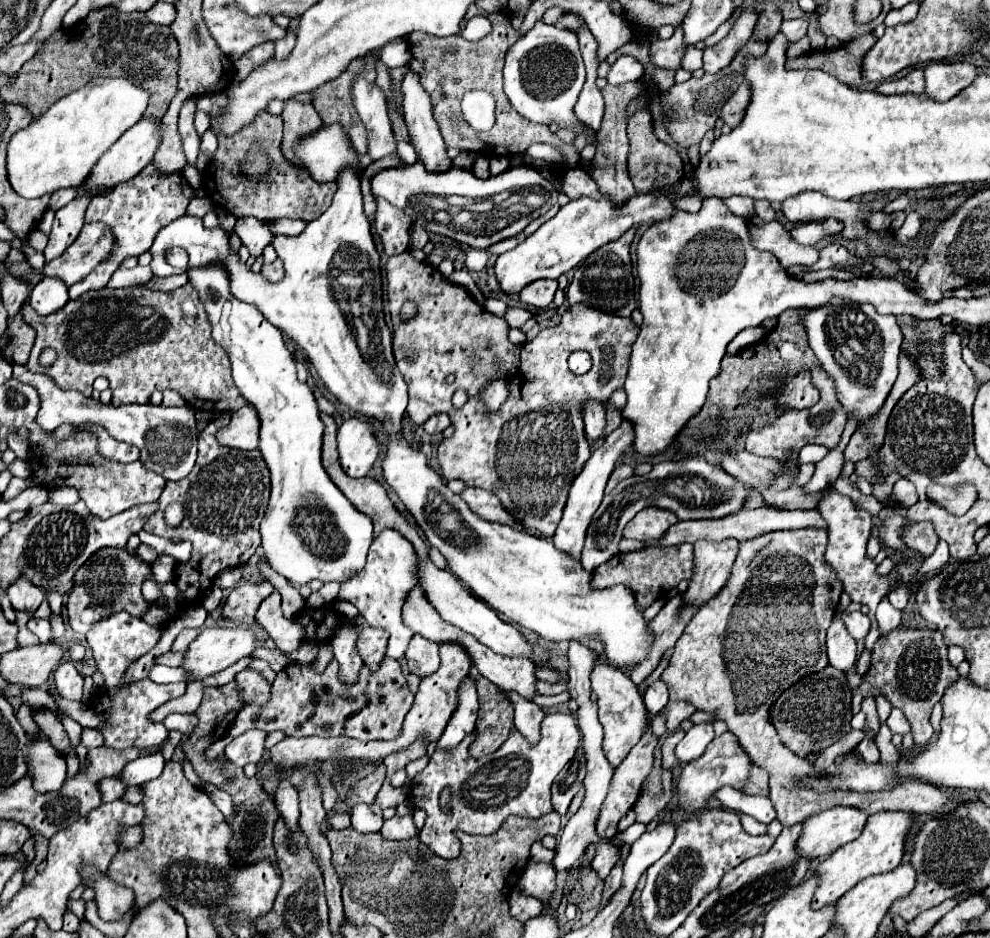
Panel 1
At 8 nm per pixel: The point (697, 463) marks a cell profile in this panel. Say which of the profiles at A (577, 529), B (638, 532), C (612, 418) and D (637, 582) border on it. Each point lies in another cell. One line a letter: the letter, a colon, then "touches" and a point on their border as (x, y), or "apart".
A: touches (589, 525)
B: touches (647, 507)
C: apart
D: touches (605, 562)

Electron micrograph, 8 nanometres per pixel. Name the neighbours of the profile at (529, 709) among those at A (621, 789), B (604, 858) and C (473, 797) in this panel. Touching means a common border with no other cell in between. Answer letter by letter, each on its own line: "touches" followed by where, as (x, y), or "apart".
A: apart
B: apart
C: touches (540, 733)

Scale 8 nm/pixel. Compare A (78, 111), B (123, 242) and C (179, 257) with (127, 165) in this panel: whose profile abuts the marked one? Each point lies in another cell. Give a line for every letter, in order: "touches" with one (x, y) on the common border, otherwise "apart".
A: touches (109, 149)
B: touches (133, 177)
C: apart

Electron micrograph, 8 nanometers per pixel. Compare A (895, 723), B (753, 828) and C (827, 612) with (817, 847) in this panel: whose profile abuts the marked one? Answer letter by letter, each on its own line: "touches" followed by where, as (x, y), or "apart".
A: apart
B: apart
C: touches (836, 806)

